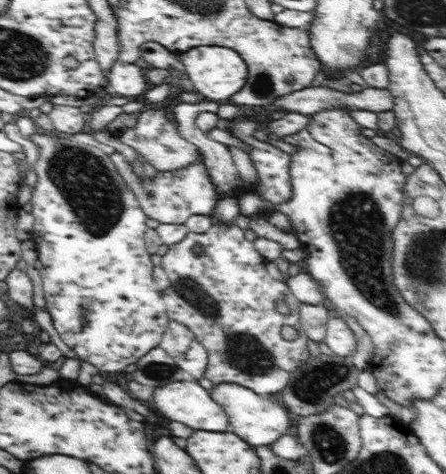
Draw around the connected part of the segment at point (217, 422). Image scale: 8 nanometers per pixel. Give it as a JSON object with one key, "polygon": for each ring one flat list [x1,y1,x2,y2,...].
{"polygon":[[173,381,163,387,155,388,153,403,150,405,153,411,158,410,167,419,183,423,193,430,227,432,227,427,230,426,229,417,221,404,217,403,198,381]]}

